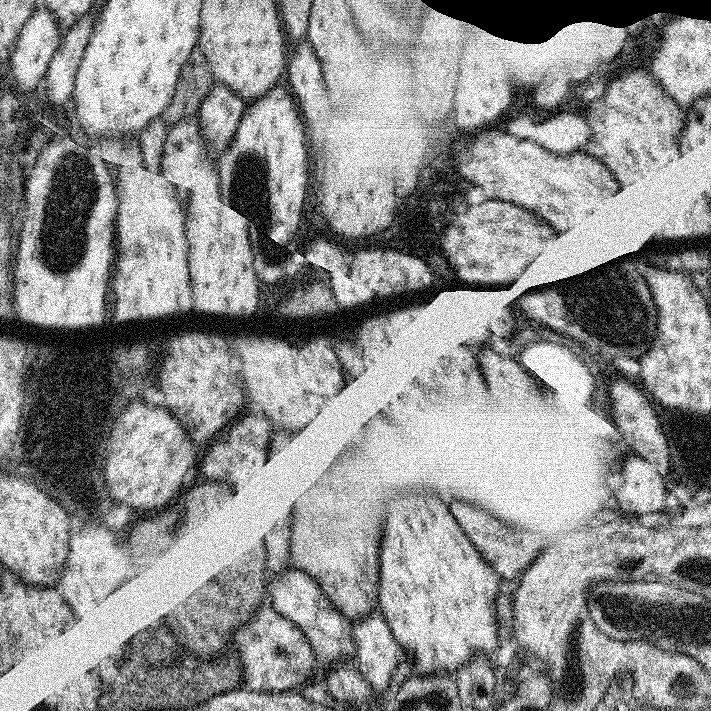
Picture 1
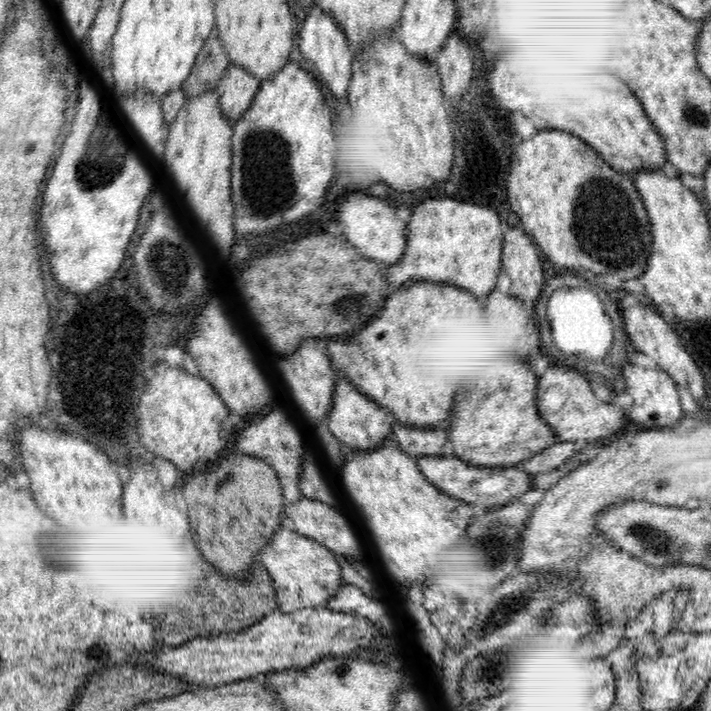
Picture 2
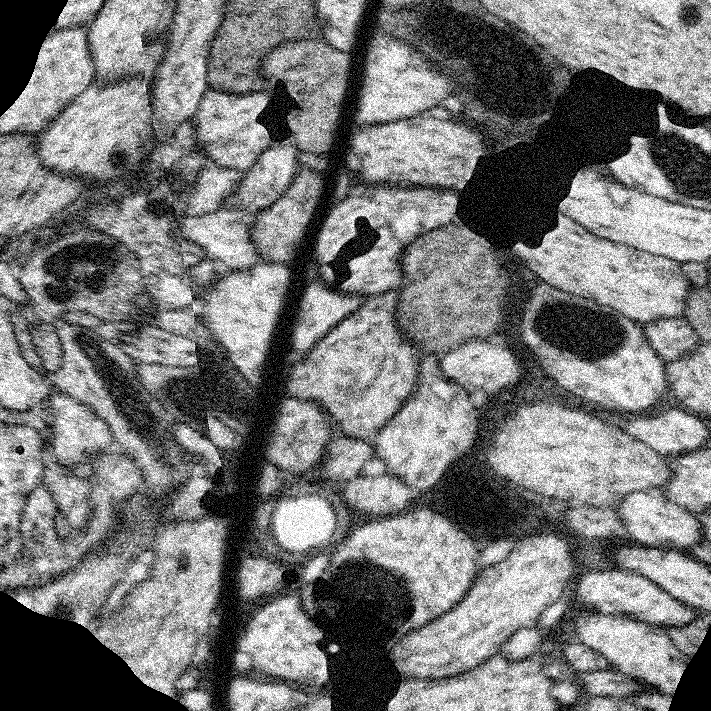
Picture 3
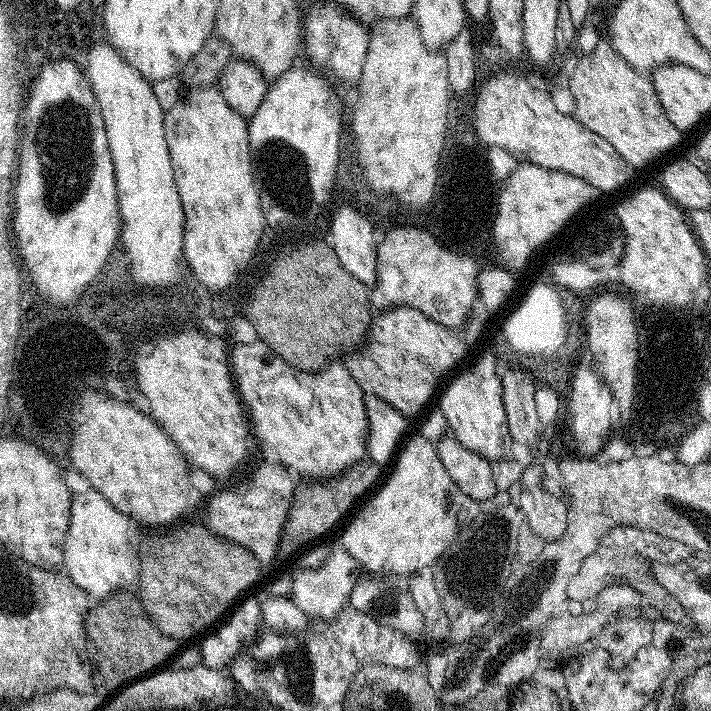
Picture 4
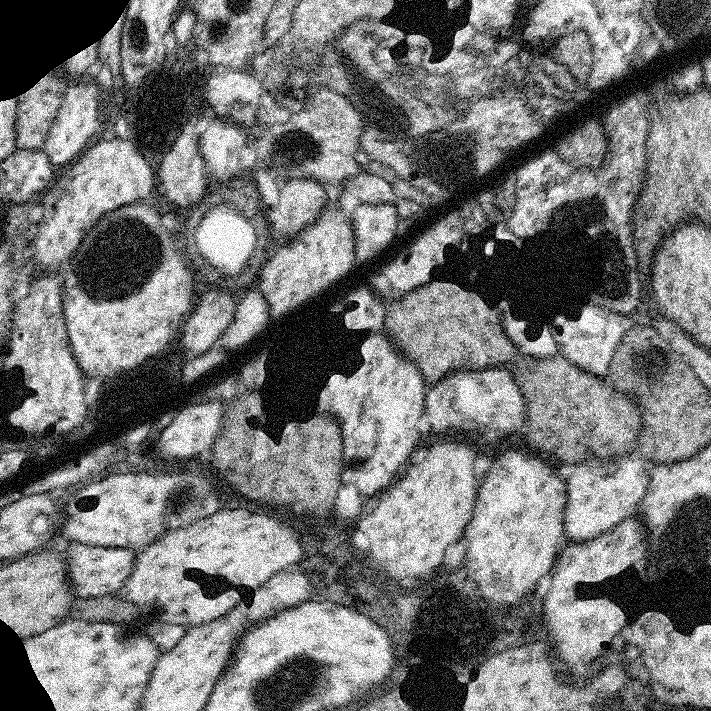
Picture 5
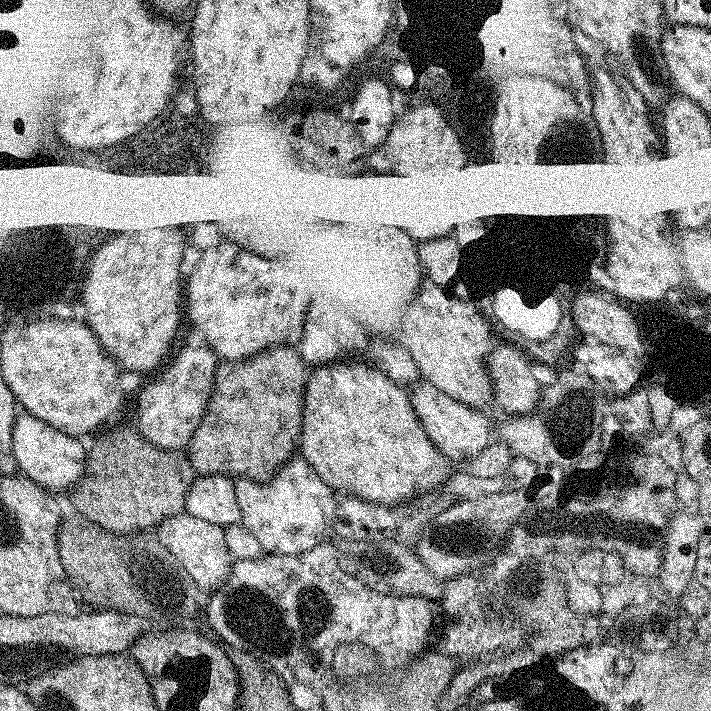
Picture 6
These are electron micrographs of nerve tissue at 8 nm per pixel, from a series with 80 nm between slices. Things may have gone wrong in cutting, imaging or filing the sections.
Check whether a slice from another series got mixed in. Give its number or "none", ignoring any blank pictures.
none

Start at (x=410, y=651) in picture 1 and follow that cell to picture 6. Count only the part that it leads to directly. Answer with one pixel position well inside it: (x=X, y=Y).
(x=363, y=438)

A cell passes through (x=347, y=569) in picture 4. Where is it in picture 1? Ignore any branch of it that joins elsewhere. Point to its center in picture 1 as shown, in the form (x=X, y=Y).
(x=378, y=648)

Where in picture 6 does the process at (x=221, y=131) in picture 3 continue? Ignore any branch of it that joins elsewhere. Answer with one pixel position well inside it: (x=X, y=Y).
(x=200, y=547)

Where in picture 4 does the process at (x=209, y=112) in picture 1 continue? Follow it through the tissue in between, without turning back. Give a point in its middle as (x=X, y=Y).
(x=242, y=84)

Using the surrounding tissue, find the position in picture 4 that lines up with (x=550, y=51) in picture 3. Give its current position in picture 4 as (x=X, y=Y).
(x=17, y=353)

